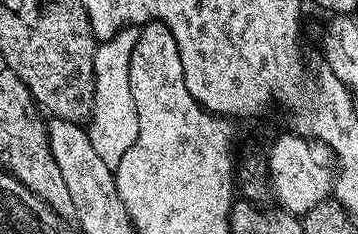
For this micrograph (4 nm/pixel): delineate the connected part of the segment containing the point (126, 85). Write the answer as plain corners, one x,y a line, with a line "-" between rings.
137,26
124,27
112,38
101,40
94,48
94,104
90,110
88,130
92,149
96,149
100,161
111,169
118,167
120,157
132,149
140,129
136,101
132,101
132,85
128,81
128,65
132,61
132,49
136,49
138,33

